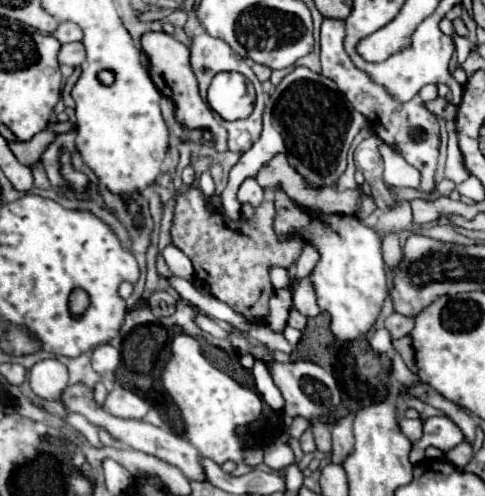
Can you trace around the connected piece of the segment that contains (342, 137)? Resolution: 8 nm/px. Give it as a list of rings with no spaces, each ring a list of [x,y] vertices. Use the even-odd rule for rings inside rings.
[[[294,67],[294,71],[280,81],[280,85],[270,95],[270,101],[266,103],[258,141],[230,171],[228,185],[220,195],[224,213],[228,213],[228,217],[240,217],[240,203],[236,199],[240,183],[244,177],[256,177],[258,169],[264,167],[276,153],[284,153],[310,185],[334,185],[346,169],[346,153],[352,139],[368,125],[368,119],[352,107],[352,103],[344,97],[334,81],[306,67]]]

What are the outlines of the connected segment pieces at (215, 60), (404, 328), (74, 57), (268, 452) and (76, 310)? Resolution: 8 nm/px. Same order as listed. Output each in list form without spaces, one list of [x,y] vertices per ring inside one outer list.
[[[202,33],[198,39],[192,41],[190,49],[192,49],[192,71],[196,73],[196,79],[200,83],[200,95],[204,99],[206,99],[208,85],[216,73],[238,71],[254,83],[258,105],[262,105],[262,83],[256,79],[246,59],[234,53],[226,41],[220,41],[210,37],[208,33]]]
[[[392,313],[386,319],[386,329],[392,333],[394,339],[408,335],[412,331],[412,327],[414,327],[414,317],[406,317],[406,315],[400,315],[400,313]]]
[[[64,43],[58,53],[60,65],[80,67],[84,63],[84,45],[82,43]]]
[[[274,441],[264,449],[264,463],[274,471],[286,469],[292,461],[294,461],[294,453],[286,443]]]
[[[74,289],[70,293],[68,309],[70,309],[70,315],[72,317],[82,317],[84,311],[88,309],[88,305],[90,305],[90,299],[88,299],[88,293],[84,289]]]

